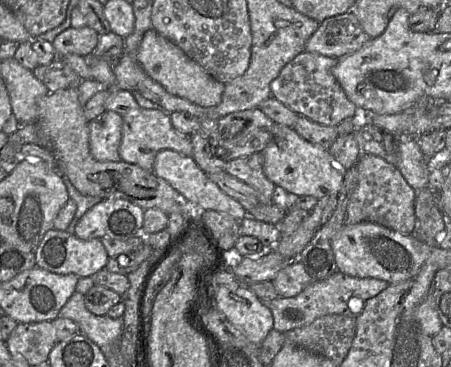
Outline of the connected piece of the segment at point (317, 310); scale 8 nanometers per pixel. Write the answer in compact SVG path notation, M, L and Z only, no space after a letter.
M336 271L321 281L313 281L298 295L273 300L260 300L271 311L273 329L285 333L287 331L311 324L315 319L331 314L357 317L365 302L378 295L388 287L389 283L377 278L358 278Z

